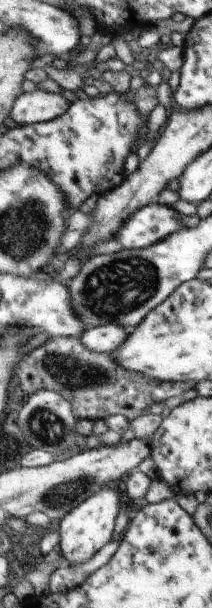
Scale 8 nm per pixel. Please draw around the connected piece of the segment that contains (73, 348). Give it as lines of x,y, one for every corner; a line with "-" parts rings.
63,336
49,337
43,345
29,352
29,355
23,359
23,363
19,363
19,379
21,379
23,391
29,397
39,390
56,391
73,405
73,411
77,419
95,420
100,424
111,415
123,415
127,420
141,417
153,405
157,405
161,401
167,401
175,395
181,395
193,386
192,382
161,382
159,379
151,379
151,377
145,377
145,375
135,373
135,371
127,371
125,367
115,363
115,357
111,353
91,351
83,345
83,339

